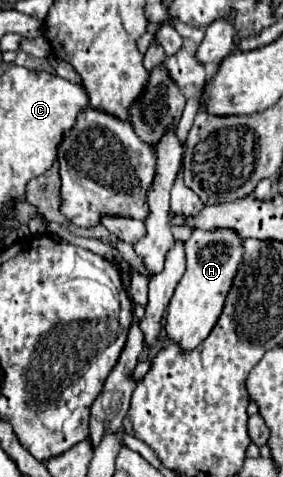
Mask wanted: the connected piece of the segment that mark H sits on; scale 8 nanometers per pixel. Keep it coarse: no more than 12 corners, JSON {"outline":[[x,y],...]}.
{"outline":[[195,230],[163,328],[191,352],[243,260],[231,230]]}

